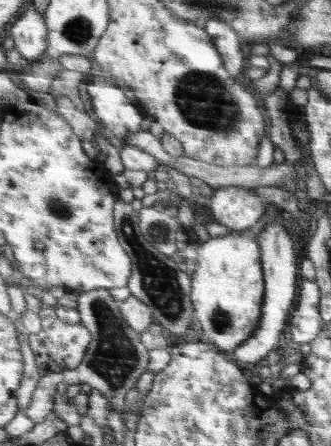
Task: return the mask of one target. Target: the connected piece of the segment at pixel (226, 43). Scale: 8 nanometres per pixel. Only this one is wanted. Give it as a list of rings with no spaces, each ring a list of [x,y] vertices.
[[[211,17],[205,25],[205,30],[222,54],[222,59],[225,61],[225,66],[231,77],[236,79],[237,83],[246,86],[247,82],[241,77],[241,71],[245,71],[243,70],[245,61],[243,61],[243,53],[241,52],[241,39],[235,29],[227,23]]]

